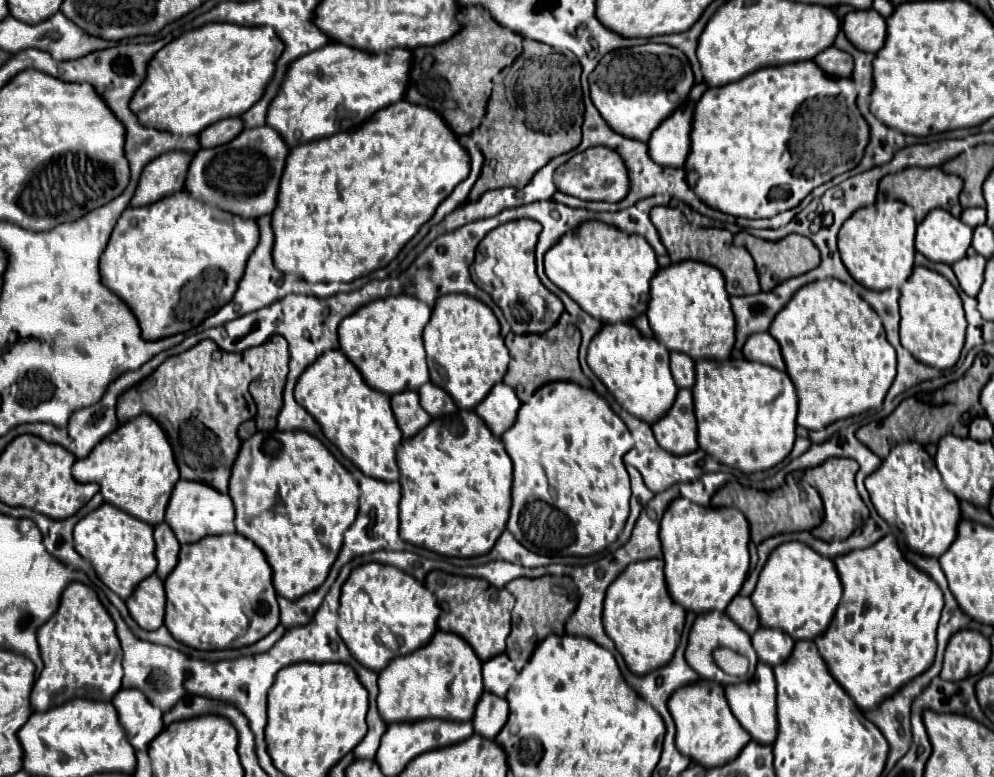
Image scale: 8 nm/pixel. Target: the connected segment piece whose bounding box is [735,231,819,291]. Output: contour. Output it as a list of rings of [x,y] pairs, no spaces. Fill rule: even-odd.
[[[741,231],[735,235],[735,243],[743,243],[747,247],[747,251],[751,253],[751,257],[755,259],[759,281],[761,281],[761,291],[773,291],[783,281],[799,277],[819,265],[817,247],[813,245],[813,241],[809,241],[803,235],[787,235],[781,241],[765,241],[765,239],[757,239],[757,237]]]

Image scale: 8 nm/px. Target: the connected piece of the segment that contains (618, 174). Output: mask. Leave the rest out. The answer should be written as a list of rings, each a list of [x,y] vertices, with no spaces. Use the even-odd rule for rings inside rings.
[[[605,147],[585,149],[583,153],[573,155],[567,163],[557,167],[555,185],[557,185],[557,191],[565,195],[573,195],[583,201],[607,201],[607,203],[621,201],[629,191],[627,169],[621,157],[613,149],[605,149]]]

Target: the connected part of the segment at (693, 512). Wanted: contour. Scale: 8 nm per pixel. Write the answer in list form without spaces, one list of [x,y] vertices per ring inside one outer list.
[[[675,499],[661,519],[659,537],[671,599],[695,615],[709,611],[723,613],[739,593],[749,569],[749,525],[743,513],[733,507],[705,509],[687,499]]]

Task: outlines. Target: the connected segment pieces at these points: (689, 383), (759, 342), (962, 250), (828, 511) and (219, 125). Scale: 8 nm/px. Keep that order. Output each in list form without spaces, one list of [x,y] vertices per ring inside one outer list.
[[[671,353],[671,373],[679,389],[691,389],[695,385],[695,363],[683,353]]]
[[[755,333],[747,339],[743,347],[743,355],[749,361],[757,361],[763,365],[769,365],[773,369],[785,371],[785,361],[781,357],[779,343],[769,333]]]
[[[933,209],[917,227],[915,249],[931,261],[953,265],[967,255],[973,229],[945,209]]]
[[[827,459],[823,465],[805,471],[803,479],[821,495],[823,505],[825,505],[825,519],[823,519],[823,523],[819,527],[815,527],[811,531],[813,537],[823,539],[827,543],[843,541],[843,539],[851,537],[855,531],[859,531],[867,523],[869,509],[861,501],[861,497],[857,493],[857,487],[855,487],[857,469],[859,469],[859,465],[853,459]]]
[[[239,117],[217,121],[199,133],[199,145],[201,149],[223,145],[229,143],[233,137],[237,137],[241,131],[243,131],[243,123]]]

